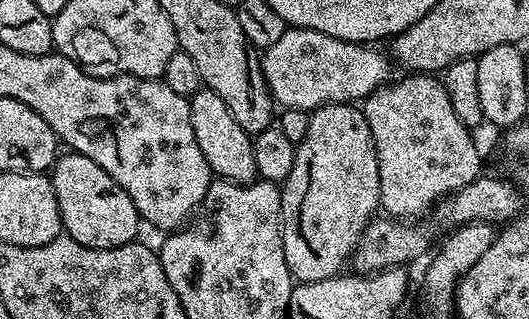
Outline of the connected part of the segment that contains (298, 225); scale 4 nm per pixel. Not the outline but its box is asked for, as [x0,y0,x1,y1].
[280,103,380,281]

